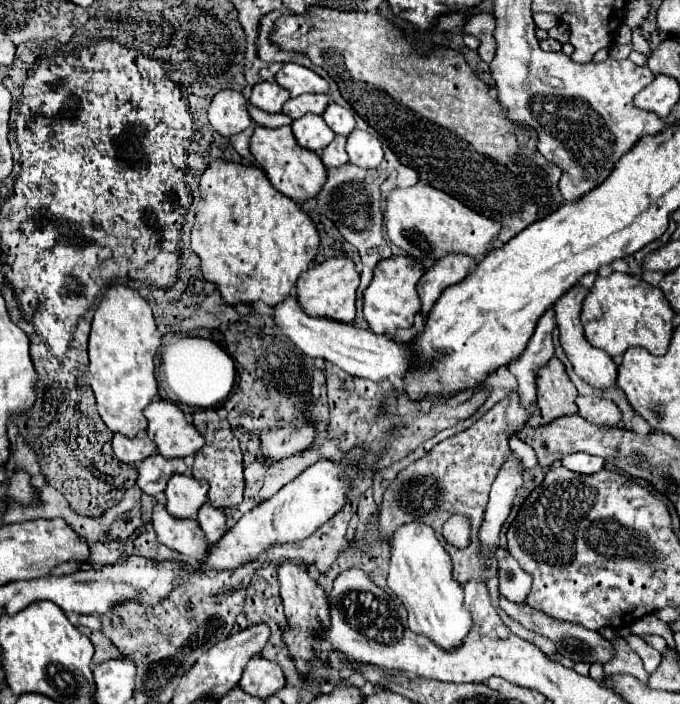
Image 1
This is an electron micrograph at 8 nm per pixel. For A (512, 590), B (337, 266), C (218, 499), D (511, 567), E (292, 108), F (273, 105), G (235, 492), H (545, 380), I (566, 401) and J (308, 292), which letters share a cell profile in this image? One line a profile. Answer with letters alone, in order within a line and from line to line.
A D
B J
C G
E
F
H I

